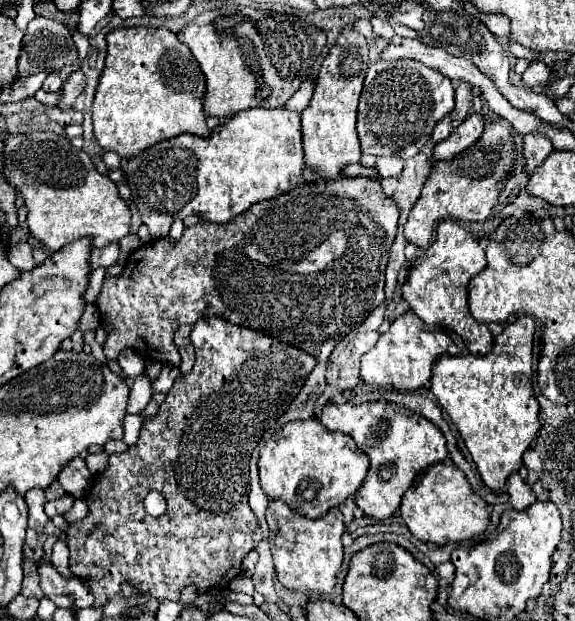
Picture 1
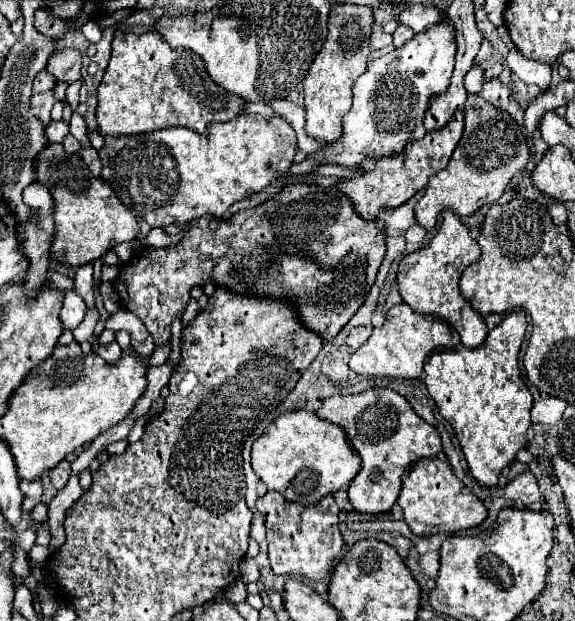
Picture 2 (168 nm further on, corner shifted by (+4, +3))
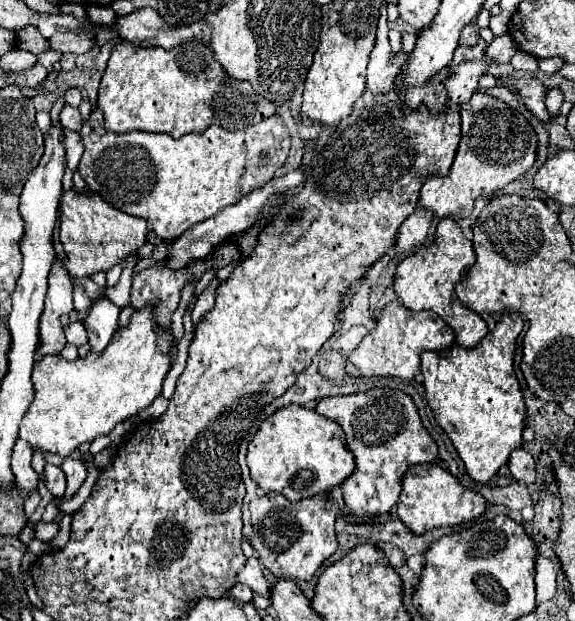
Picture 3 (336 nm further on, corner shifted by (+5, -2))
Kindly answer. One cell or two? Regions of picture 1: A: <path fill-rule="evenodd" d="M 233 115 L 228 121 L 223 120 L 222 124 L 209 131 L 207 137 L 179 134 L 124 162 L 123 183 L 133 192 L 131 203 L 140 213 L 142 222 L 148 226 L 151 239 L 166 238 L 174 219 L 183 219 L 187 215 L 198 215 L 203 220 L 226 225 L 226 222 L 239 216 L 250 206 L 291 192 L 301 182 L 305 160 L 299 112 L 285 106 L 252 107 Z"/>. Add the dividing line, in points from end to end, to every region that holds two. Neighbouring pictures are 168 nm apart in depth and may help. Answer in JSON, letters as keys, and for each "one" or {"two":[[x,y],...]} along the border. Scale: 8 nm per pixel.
{"A":"one"}

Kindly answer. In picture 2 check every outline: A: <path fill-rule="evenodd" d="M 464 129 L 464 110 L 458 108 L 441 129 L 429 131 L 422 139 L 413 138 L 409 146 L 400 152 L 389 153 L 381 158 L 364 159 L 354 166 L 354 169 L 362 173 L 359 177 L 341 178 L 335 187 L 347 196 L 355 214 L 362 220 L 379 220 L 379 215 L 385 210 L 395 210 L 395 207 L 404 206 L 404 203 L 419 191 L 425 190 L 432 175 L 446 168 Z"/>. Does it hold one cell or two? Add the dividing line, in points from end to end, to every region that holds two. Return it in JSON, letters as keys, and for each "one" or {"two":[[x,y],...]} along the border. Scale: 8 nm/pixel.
{"A":"one"}

